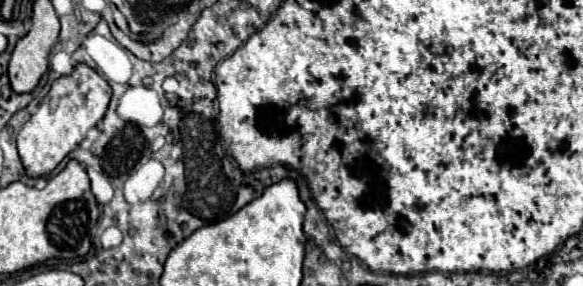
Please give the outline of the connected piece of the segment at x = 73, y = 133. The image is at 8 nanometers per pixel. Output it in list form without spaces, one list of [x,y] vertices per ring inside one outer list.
[[[79,64],[73,70],[73,74],[57,78],[51,84],[51,90],[45,96],[39,110],[29,118],[29,122],[25,122],[17,136],[19,156],[27,176],[39,178],[53,172],[57,164],[81,144],[87,130],[93,128],[105,116],[109,98],[111,98],[109,84],[85,64]]]

